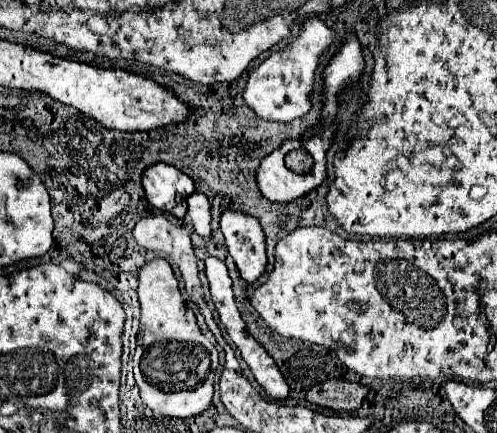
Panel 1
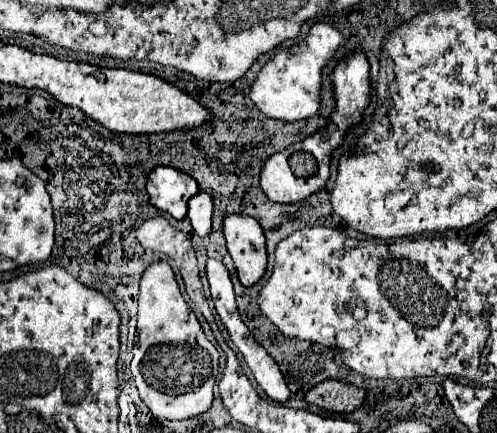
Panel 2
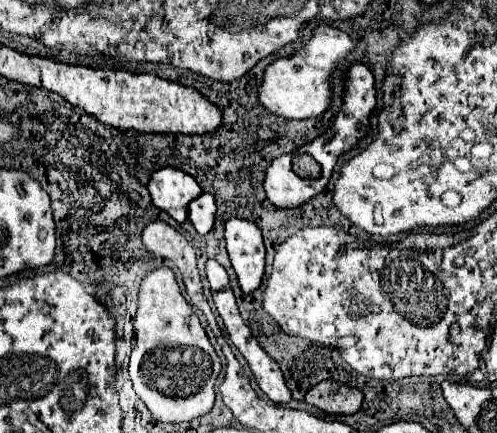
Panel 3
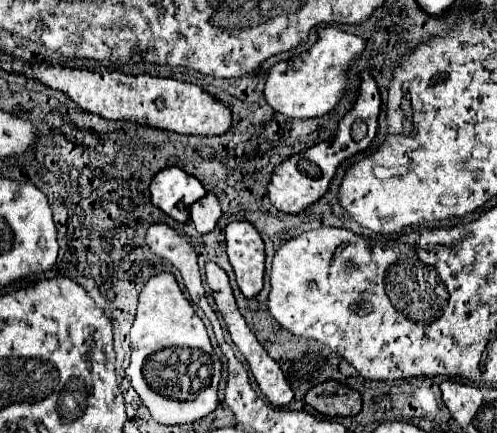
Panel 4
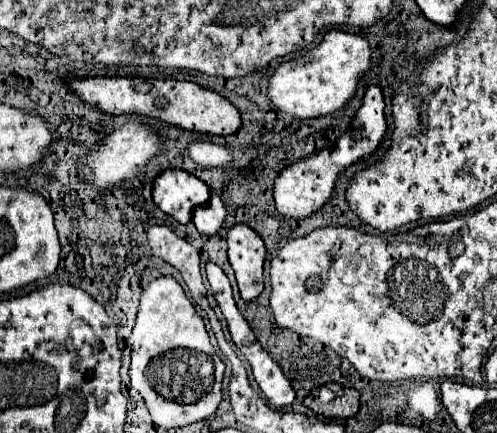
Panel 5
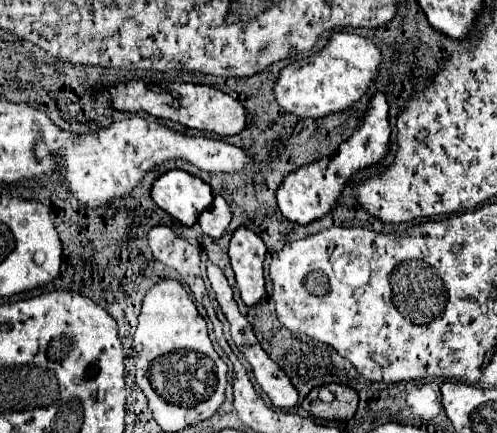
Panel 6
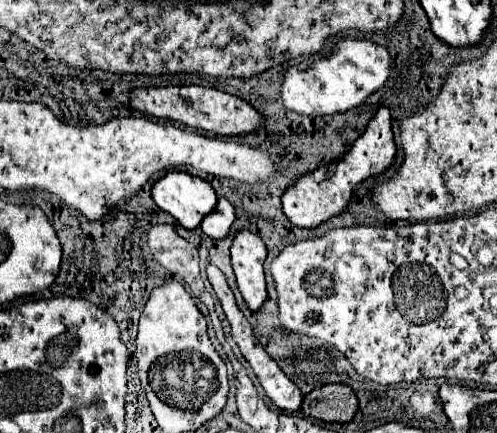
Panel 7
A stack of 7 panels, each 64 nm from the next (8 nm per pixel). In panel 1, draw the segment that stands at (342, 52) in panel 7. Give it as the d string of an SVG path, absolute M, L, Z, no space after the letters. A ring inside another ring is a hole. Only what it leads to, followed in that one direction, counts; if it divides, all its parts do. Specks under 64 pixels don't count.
M306 18L302 22L300 36L290 42L286 48L270 54L250 76L244 88L244 102L256 112L256 116L264 120L274 122L292 122L294 118L304 116L312 104L310 104L310 92L312 92L312 80L318 66L320 54L334 42L332 30L320 22L318 18Z

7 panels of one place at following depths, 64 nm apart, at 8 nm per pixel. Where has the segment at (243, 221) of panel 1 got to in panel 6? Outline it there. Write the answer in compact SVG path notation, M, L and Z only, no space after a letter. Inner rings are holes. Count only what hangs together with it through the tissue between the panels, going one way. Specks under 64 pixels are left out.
M236 228L230 238L228 256L244 304L254 306L266 294L262 272L262 264L266 258L266 244L252 230Z

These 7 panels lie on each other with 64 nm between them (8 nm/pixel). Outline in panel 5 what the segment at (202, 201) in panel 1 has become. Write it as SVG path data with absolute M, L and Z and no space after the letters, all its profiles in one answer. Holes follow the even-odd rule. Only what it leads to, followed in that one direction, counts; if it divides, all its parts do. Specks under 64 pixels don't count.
M212 194L208 204L198 206L192 214L192 222L196 220L196 230L200 234L216 234L226 218L226 208L218 194Z

